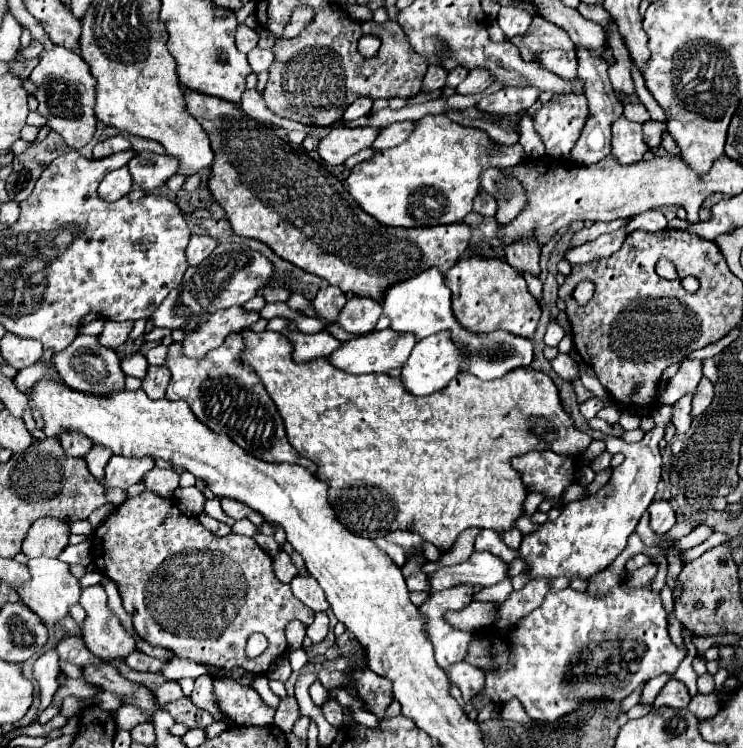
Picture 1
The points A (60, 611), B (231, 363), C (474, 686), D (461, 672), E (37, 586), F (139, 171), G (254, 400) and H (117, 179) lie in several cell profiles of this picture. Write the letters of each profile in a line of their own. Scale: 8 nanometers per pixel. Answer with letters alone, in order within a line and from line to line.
A E
B G
C D
F
H

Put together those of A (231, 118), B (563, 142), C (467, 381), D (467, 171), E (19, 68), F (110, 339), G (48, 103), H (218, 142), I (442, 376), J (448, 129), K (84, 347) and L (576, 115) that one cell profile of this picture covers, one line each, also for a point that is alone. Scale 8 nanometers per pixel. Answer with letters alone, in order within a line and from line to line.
A H
B L
C
D J
E
F
G
I
K

